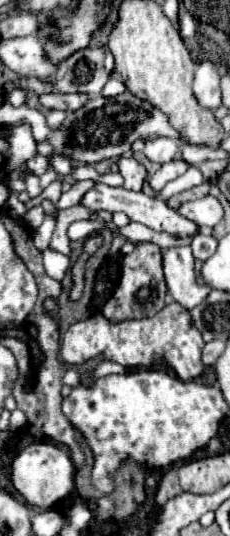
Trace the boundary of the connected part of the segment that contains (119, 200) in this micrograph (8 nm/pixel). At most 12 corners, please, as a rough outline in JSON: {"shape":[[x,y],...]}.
{"shape":[[95,184],[81,204],[125,212],[157,232],[195,236],[199,226],[143,192]]}

